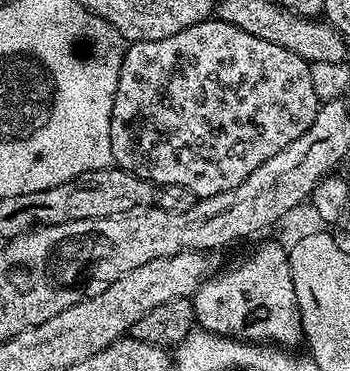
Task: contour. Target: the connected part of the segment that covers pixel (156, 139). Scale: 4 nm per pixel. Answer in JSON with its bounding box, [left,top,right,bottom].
[109,20,320,199]

